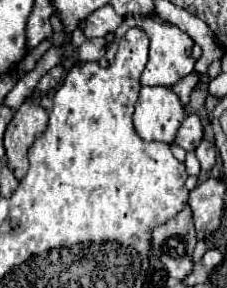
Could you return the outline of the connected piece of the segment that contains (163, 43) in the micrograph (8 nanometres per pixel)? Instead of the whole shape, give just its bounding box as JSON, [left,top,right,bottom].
[115,16,195,88]

